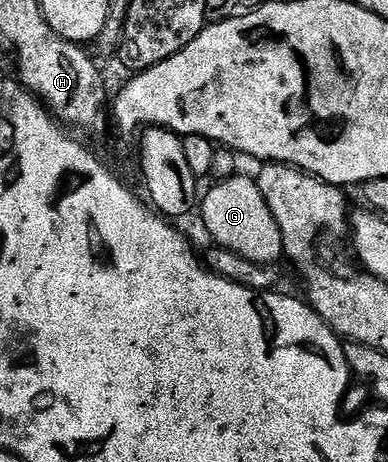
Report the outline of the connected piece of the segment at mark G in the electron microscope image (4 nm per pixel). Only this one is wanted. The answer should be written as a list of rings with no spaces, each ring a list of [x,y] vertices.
[[[236,176],[216,181],[214,184],[216,186],[204,198],[203,195],[201,198],[203,226],[207,229],[208,236],[212,238],[210,241],[229,252],[237,252],[237,256],[245,256],[245,260],[253,260],[262,266],[278,263],[280,261],[278,258],[284,257],[281,228],[277,228],[277,220],[273,216],[273,212],[269,212],[269,204],[265,204],[265,196],[261,196],[258,181],[254,177]]]

